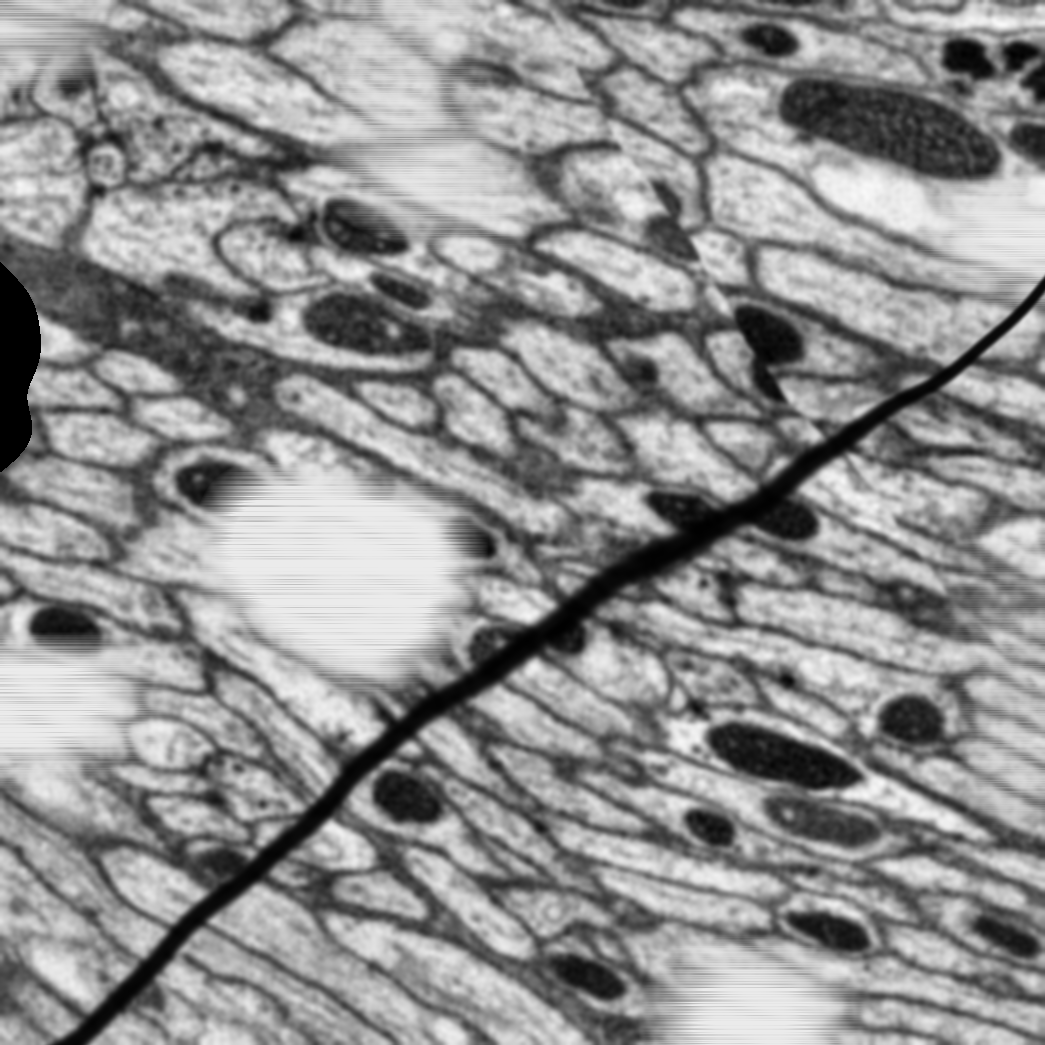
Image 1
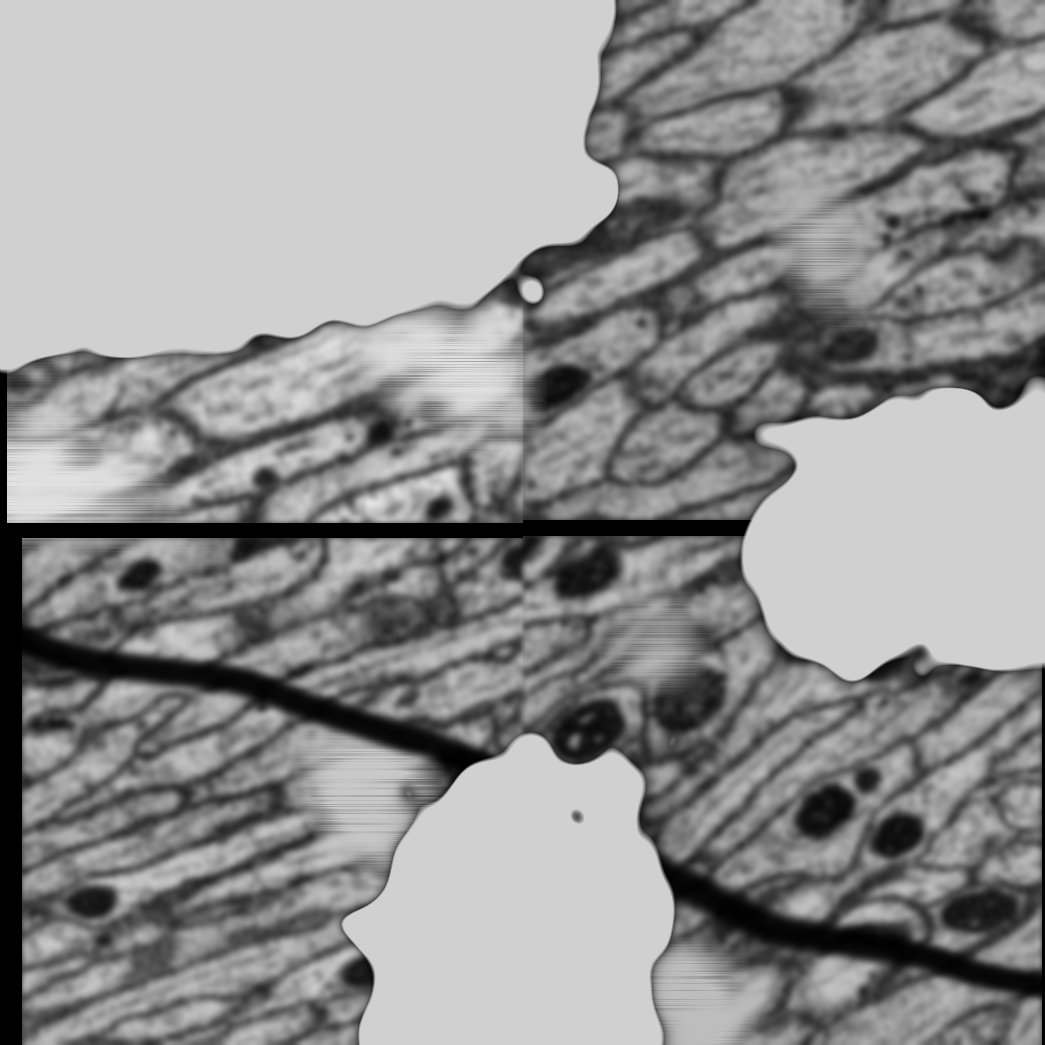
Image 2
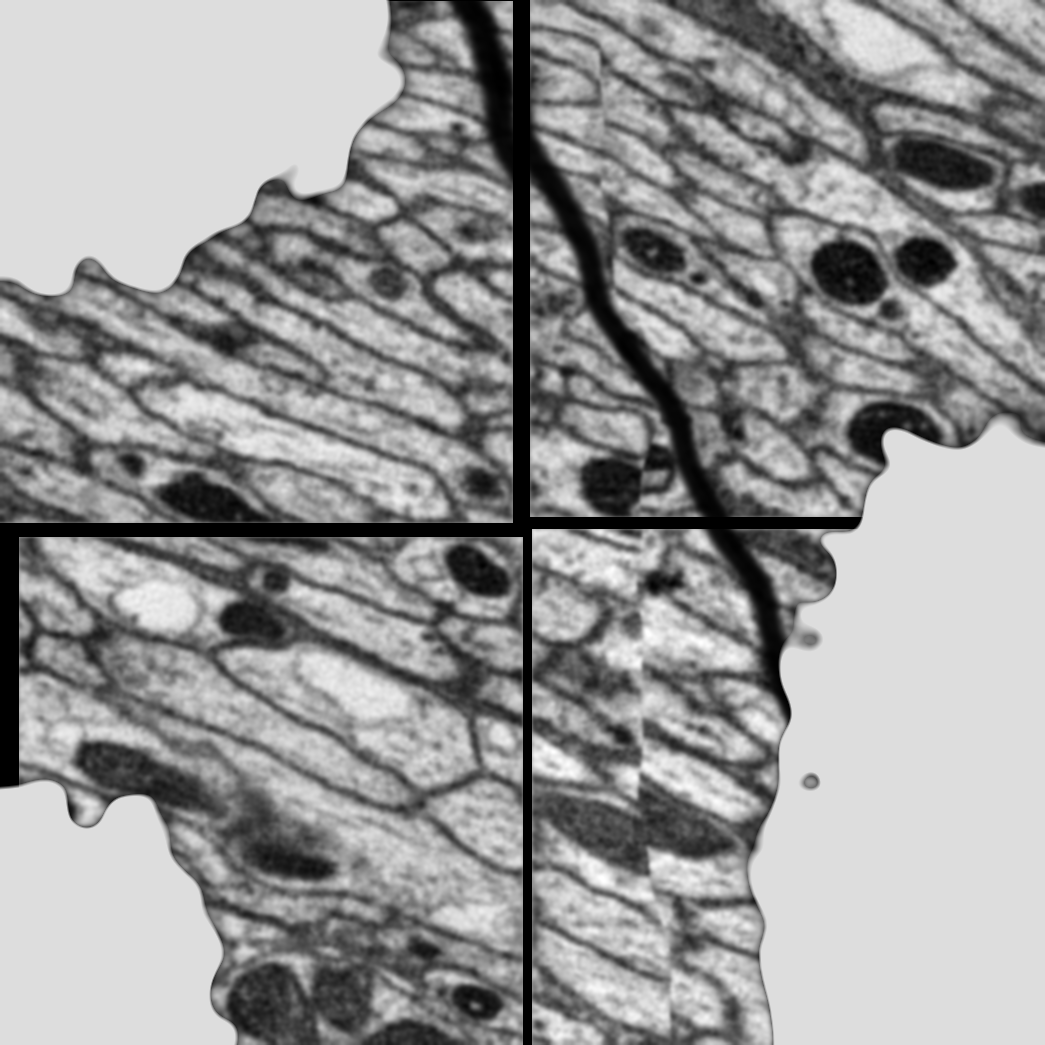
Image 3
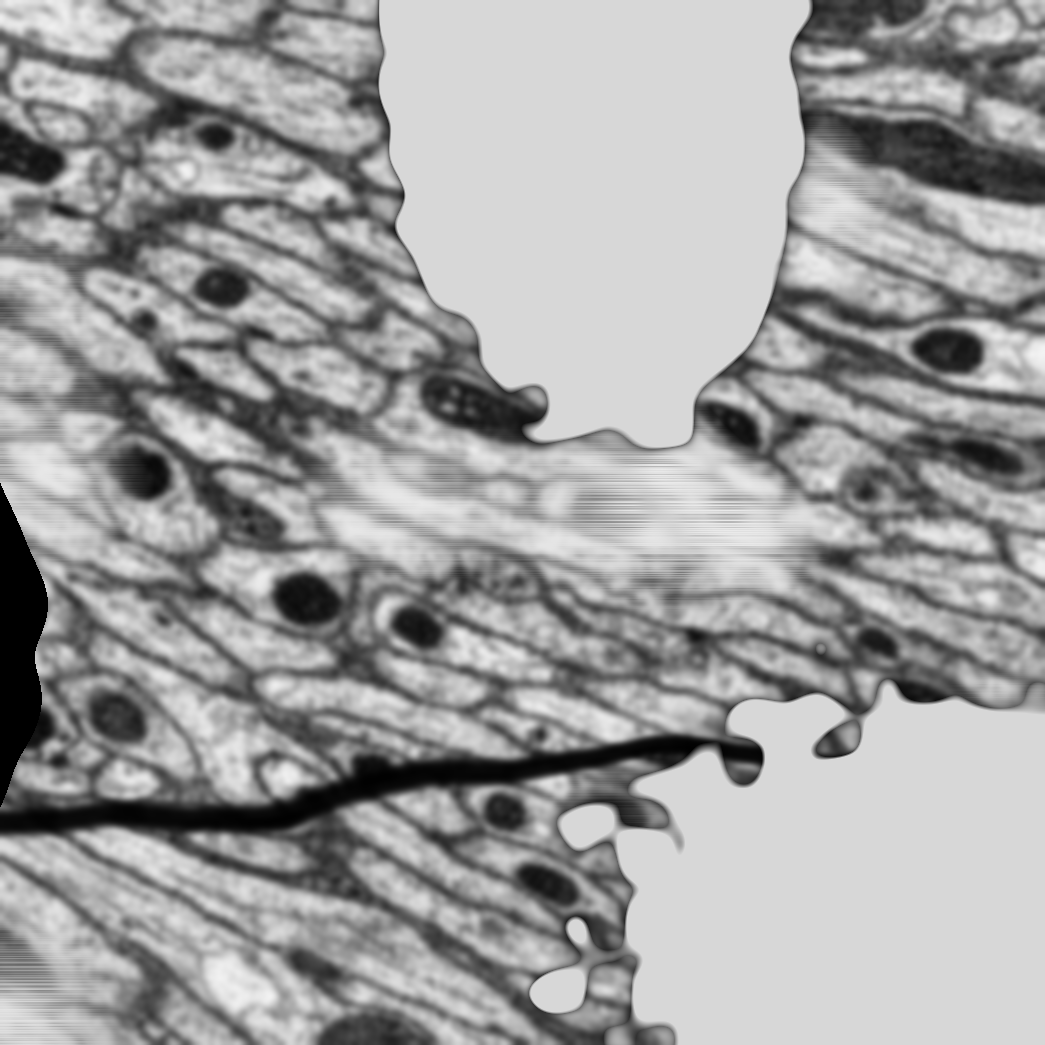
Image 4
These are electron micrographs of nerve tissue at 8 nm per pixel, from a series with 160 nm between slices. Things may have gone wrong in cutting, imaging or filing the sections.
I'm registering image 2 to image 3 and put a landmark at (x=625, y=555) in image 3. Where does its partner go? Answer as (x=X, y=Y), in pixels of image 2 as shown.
(x=599, y=501)

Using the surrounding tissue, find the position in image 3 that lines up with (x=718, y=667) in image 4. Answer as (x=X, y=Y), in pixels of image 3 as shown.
(x=545, y=330)

